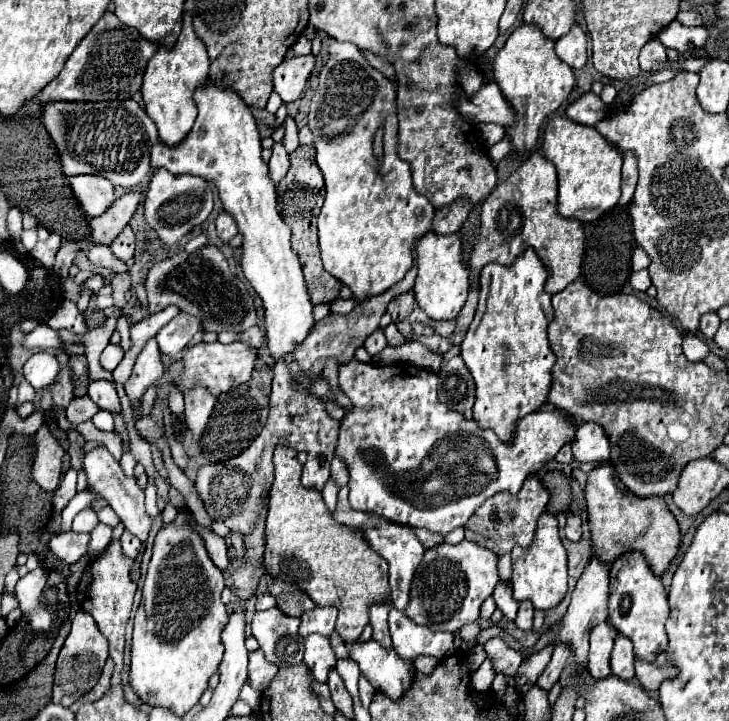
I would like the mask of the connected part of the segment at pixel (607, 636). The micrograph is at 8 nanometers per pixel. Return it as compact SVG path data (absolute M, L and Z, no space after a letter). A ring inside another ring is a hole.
M600 623L598 627L592 629L590 633L590 653L588 653L588 667L590 675L596 679L608 677L612 673L610 669L610 653L612 653L612 643L616 639L616 629L610 623Z

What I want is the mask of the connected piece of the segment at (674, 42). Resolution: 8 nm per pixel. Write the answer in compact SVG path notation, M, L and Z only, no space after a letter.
M672 21L660 31L658 39L664 47L672 47L672 49L684 53L690 47L702 47L708 41L708 37L710 37L710 33L706 27L686 27L678 21Z

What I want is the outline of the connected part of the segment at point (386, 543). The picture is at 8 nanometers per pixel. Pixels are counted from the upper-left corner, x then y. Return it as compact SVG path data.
M342 487L340 493L338 493L338 505L334 509L334 519L338 523L342 523L347 527L350 527L354 531L361 531L360 535L368 541L368 545L388 561L390 565L390 587L392 587L392 607L396 609L404 609L408 605L408 589L410 589L410 581L412 581L412 575L418 567L418 563L422 561L422 555L424 555L424 547L422 543L418 541L416 533L412 527L408 525L398 525L398 523L392 523L388 519L384 519L382 515L367 515L365 512L354 511L348 503L348 487Z

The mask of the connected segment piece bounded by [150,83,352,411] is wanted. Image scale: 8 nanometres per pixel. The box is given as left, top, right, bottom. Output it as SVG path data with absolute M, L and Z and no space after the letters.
M214 83L200 87L194 95L198 105L198 119L190 135L176 147L166 147L158 142L150 150L150 163L154 169L168 169L170 173L192 173L214 181L224 203L224 209L236 219L238 229L244 237L242 241L242 273L262 299L266 343L274 361L284 359L290 367L292 387L296 391L308 391L320 397L322 403L336 403L344 411L352 409L352 401L342 393L342 389L330 389L326 377L318 373L314 379L298 367L294 359L294 347L308 337L314 327L314 305L304 281L302 263L290 247L290 227L282 221L276 209L276 185L270 181L268 163L260 157L260 135L250 109L244 101L230 89L220 89Z

